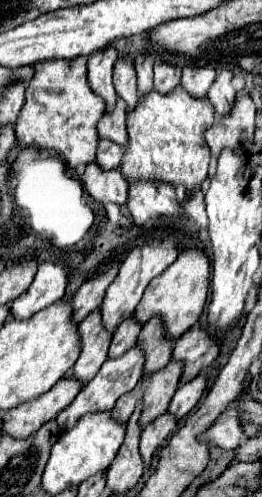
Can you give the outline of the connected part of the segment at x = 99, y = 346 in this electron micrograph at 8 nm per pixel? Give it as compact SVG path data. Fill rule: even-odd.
M99 309L79 323L77 333L81 341L81 353L73 365L73 379L85 385L97 375L99 367L105 363L111 333L105 333L105 329L101 329Z

